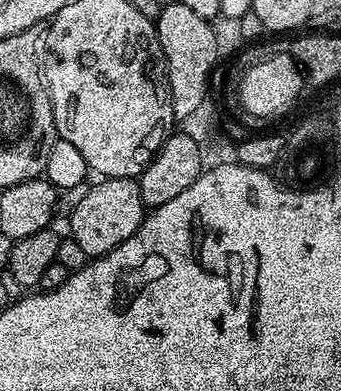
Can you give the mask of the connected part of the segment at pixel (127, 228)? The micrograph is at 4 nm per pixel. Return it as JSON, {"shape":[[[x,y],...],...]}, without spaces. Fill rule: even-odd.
{"shape":[[[112,176],[99,179],[97,182],[99,184],[91,183],[81,193],[83,196],[79,198],[78,205],[70,212],[69,239],[80,242],[80,247],[88,258],[108,254],[116,250],[120,242],[132,238],[132,234],[136,234],[136,230],[146,219],[148,211],[145,202],[140,198],[137,179],[128,176],[124,178]]]}

